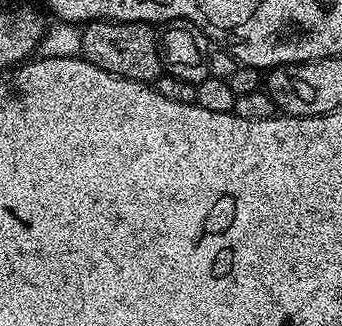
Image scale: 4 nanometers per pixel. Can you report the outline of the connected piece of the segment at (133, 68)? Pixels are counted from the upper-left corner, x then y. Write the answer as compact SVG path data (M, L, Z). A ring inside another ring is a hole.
M93 19L91 23L83 24L82 57L87 63L98 65L98 69L106 69L106 73L114 73L135 83L152 85L162 74L158 35L147 23Z

